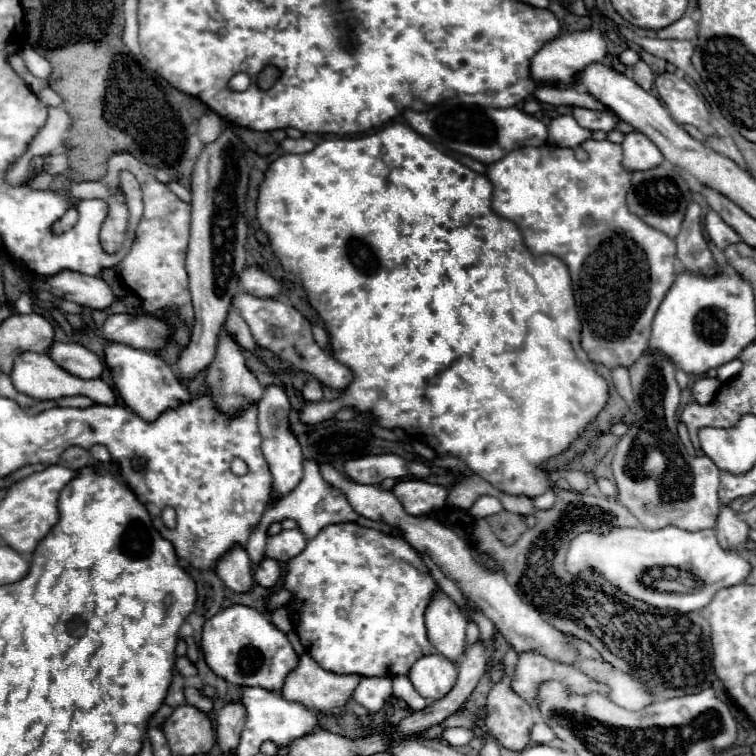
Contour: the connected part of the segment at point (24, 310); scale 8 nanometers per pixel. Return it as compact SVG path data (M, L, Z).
M22 292L15 307L20 314L31 314L33 312L33 295L29 292Z

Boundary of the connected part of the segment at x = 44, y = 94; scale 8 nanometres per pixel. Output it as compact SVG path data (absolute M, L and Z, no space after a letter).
M44 86L44 90L40 92L40 98L46 106L60 106L62 104L62 98L50 86Z

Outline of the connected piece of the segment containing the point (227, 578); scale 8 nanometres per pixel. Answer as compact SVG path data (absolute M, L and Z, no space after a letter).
M244 548L230 550L216 566L216 574L222 584L234 592L250 592L252 590L252 568L250 558Z

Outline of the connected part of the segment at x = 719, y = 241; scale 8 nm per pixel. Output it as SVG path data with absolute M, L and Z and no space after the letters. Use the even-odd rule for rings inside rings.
M710 210L710 212L706 214L704 226L706 226L706 232L708 232L710 240L712 240L720 250L724 250L726 246L730 246L730 244L734 244L734 242L740 240L740 236L738 236L714 210Z

